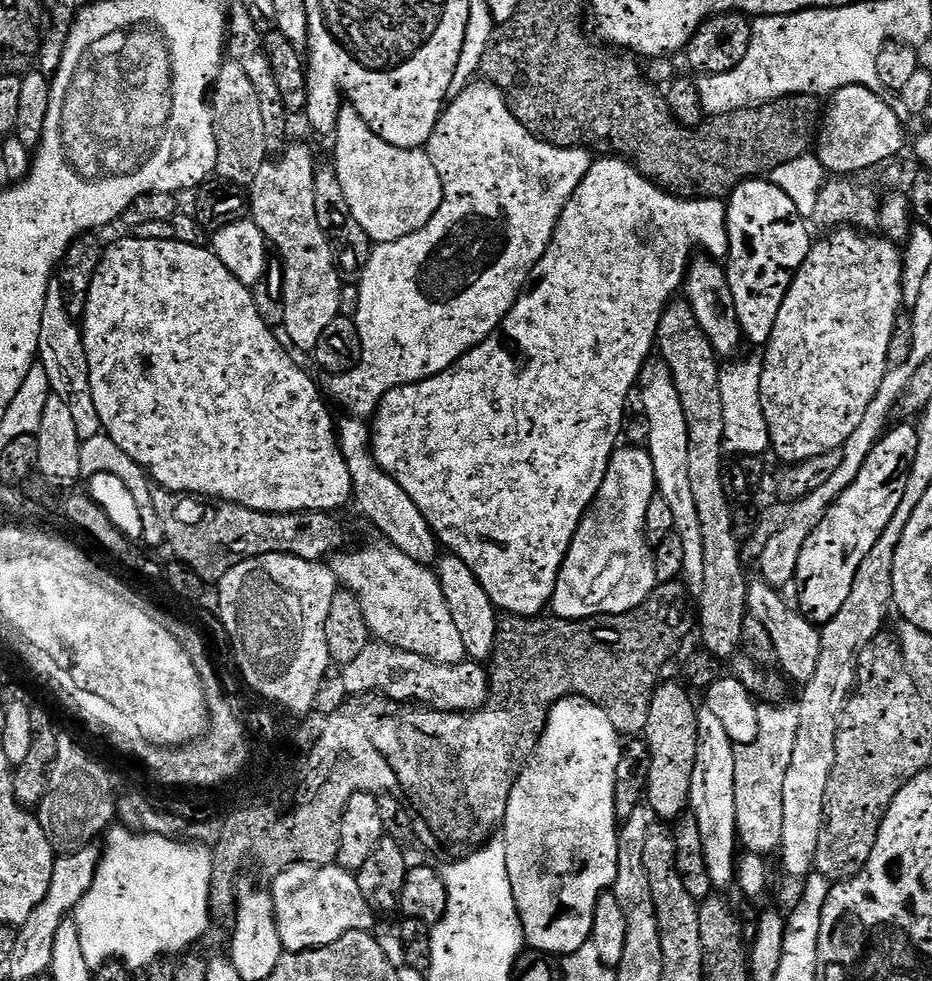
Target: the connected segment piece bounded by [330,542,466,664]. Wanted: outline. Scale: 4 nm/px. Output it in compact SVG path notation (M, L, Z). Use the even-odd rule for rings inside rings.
M379 543L353 552L341 551L330 564L337 581L358 598L369 633L379 643L422 654L439 664L461 663L466 656L462 637L454 626L437 573L394 545Z

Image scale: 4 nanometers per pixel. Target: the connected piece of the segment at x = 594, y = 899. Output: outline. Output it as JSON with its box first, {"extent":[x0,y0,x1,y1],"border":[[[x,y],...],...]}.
{"extent":[502,695,623,958],"border":[[[570,695],[565,700],[559,700],[557,704],[552,705],[538,746],[532,757],[520,769],[518,778],[514,782],[514,790],[510,790],[502,825],[502,839],[506,842],[506,874],[510,874],[510,890],[514,892],[514,902],[518,906],[518,914],[524,927],[524,939],[527,947],[533,952],[547,952],[553,958],[563,958],[571,952],[576,952],[593,939],[595,908],[598,906],[599,896],[615,885],[618,874],[618,838],[620,834],[614,806],[614,778],[620,765],[620,757],[623,755],[622,733],[616,729],[614,722],[610,722],[606,710],[602,710],[594,702],[584,699],[583,696]]]}

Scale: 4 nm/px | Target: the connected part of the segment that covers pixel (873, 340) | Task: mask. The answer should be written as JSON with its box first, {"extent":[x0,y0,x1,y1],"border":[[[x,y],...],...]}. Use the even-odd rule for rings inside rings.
{"extent":[760,226,902,465],"border":[[[847,226],[827,234],[813,243],[806,262],[796,271],[778,310],[772,337],[763,349],[760,405],[772,439],[771,451],[776,451],[785,465],[843,448],[850,434],[858,430],[858,422],[862,422],[866,409],[878,394],[878,386],[882,386],[882,378],[888,373],[890,338],[902,316],[901,249],[883,235],[865,234]]]}

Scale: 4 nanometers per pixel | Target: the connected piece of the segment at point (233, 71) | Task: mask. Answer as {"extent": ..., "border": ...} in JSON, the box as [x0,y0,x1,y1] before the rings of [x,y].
{"extent":[210,62,270,186],"border":[[[226,62],[210,92],[212,135],[216,138],[218,156],[215,175],[219,179],[241,186],[250,186],[258,178],[258,170],[269,159],[268,136],[270,130],[262,118],[262,106],[254,92],[254,82],[246,76],[242,66]]]}

